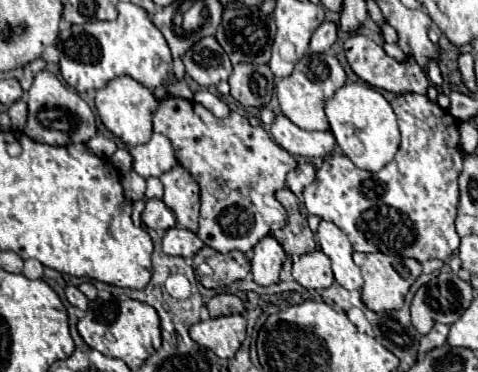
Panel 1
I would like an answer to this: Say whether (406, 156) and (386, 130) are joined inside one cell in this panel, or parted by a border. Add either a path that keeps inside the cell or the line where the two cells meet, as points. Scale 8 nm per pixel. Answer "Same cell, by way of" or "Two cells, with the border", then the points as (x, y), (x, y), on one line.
Two cells, with the border (337, 151), (349, 157), (359, 169), (377, 172), (383, 169), (385, 165), (388, 165), (395, 158), (401, 142), (397, 114), (393, 111), (390, 102)

